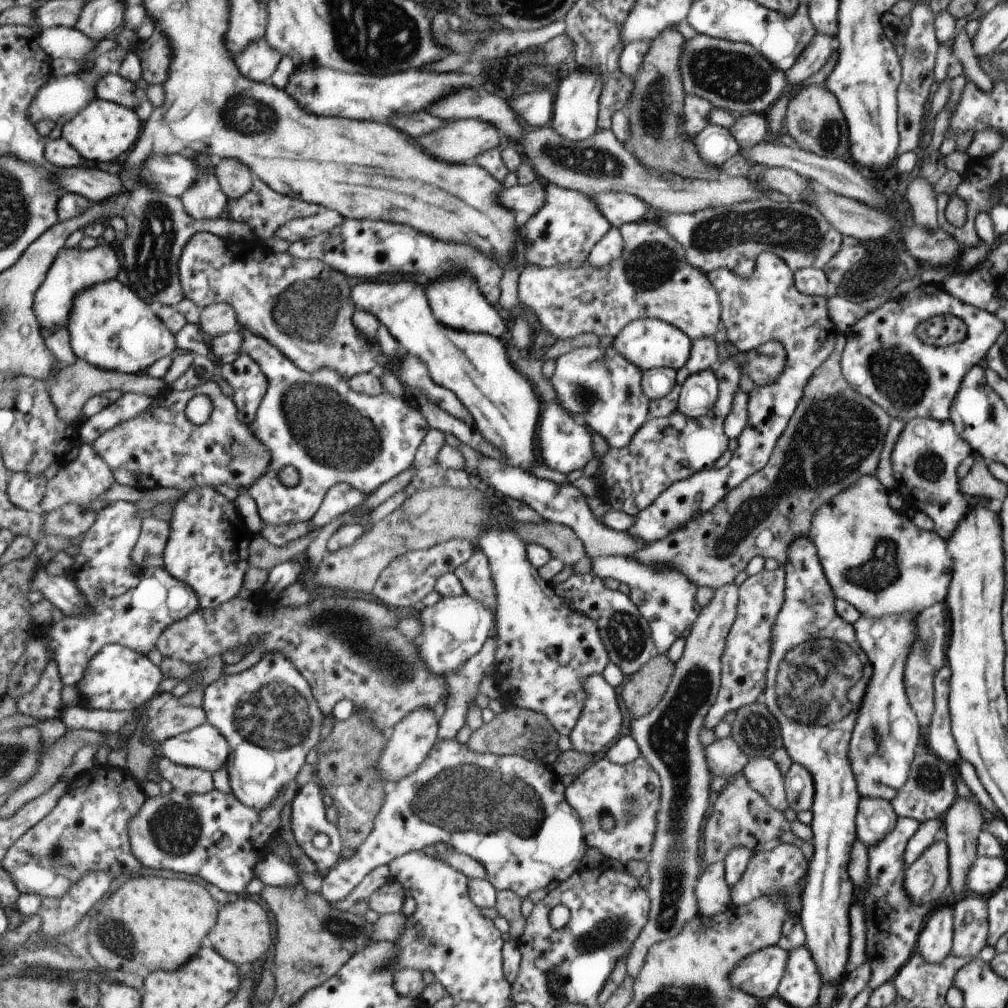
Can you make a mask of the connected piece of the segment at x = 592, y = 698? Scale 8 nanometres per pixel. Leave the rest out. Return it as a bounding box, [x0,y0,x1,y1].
[568,674,621,754]

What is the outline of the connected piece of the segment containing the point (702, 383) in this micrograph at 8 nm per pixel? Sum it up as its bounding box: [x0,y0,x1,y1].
[676,369,718,418]

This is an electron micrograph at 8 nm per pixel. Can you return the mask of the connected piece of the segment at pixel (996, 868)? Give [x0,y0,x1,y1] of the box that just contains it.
[965,855,1007,896]

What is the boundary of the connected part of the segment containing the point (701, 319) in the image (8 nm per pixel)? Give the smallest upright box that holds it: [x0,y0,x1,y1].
[517,221,719,341]

